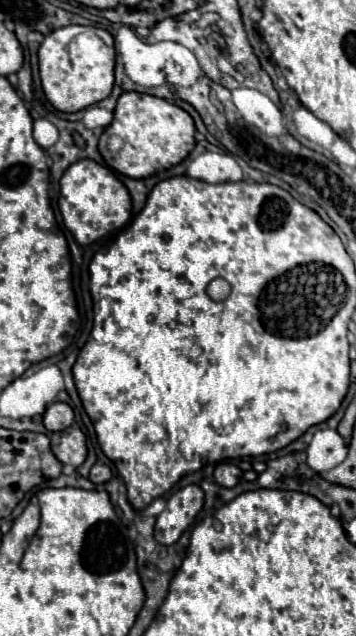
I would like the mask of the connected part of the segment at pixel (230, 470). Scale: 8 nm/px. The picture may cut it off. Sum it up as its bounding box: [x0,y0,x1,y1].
[214,462,242,488]

